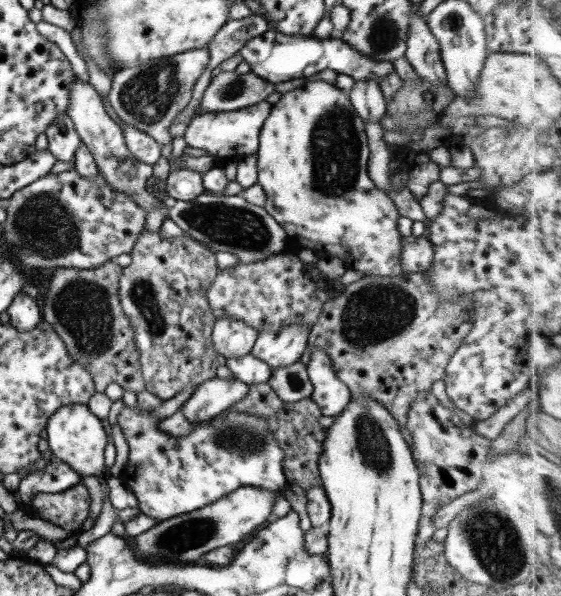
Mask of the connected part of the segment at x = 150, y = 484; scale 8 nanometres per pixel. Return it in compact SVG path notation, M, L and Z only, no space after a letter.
M135 407L122 408L118 415L118 429L129 447L129 458L119 478L137 497L139 511L159 522L177 515L206 507L222 496L242 486L258 486L268 491L283 491L288 485L282 467L284 452L280 450L275 433L268 427L266 420L259 415L238 411L228 407L218 415L205 419L206 426L196 428L194 432L180 438L160 432L156 425L159 420L148 416L153 410L140 410Z

